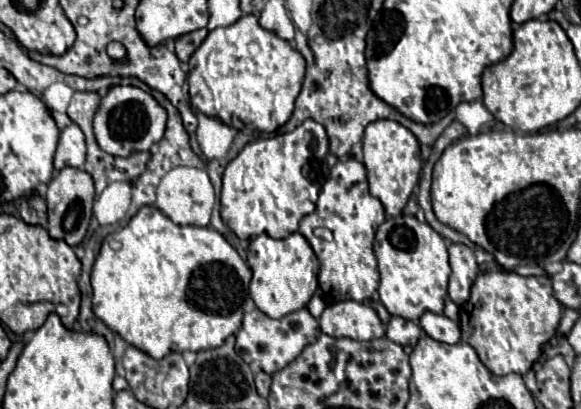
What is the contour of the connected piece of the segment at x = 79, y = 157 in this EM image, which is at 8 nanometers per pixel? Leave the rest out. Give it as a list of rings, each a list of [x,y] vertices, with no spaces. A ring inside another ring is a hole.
[[[72,123],[64,131],[60,131],[58,149],[54,155],[54,167],[56,167],[56,171],[60,171],[64,167],[80,169],[84,165],[84,161],[86,161],[84,135],[82,135],[82,129],[76,123]]]

